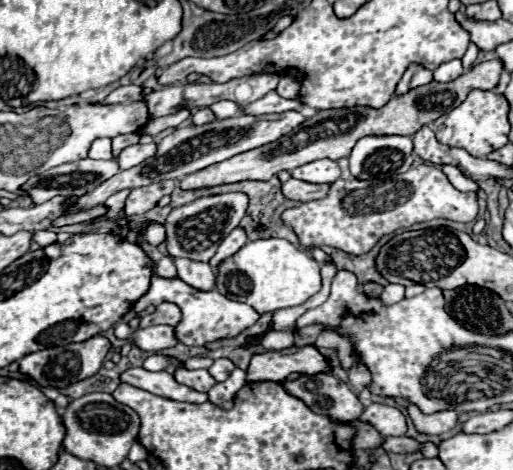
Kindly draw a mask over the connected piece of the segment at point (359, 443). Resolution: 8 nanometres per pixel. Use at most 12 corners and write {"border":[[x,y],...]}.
{"border":[[354,420],[356,450],[370,452],[384,444],[376,428]]}

